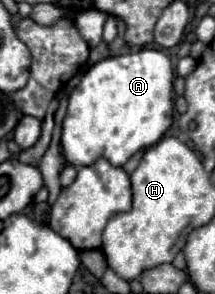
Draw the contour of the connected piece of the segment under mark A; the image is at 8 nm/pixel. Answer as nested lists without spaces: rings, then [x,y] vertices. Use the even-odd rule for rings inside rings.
[[[157,49],[111,55],[91,65],[69,95],[61,147],[75,167],[93,165],[101,155],[121,167],[139,149],[151,147],[173,123],[173,65]]]

